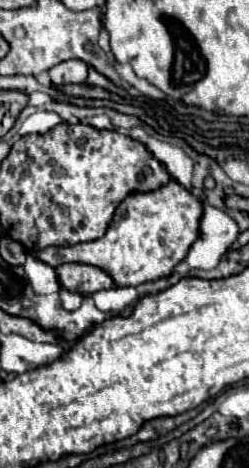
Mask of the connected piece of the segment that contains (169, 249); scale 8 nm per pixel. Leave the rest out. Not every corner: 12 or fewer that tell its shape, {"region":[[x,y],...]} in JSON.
{"region":[[171,180],[129,194],[105,236],[35,256],[103,268],[117,286],[173,274],[201,198]]}

